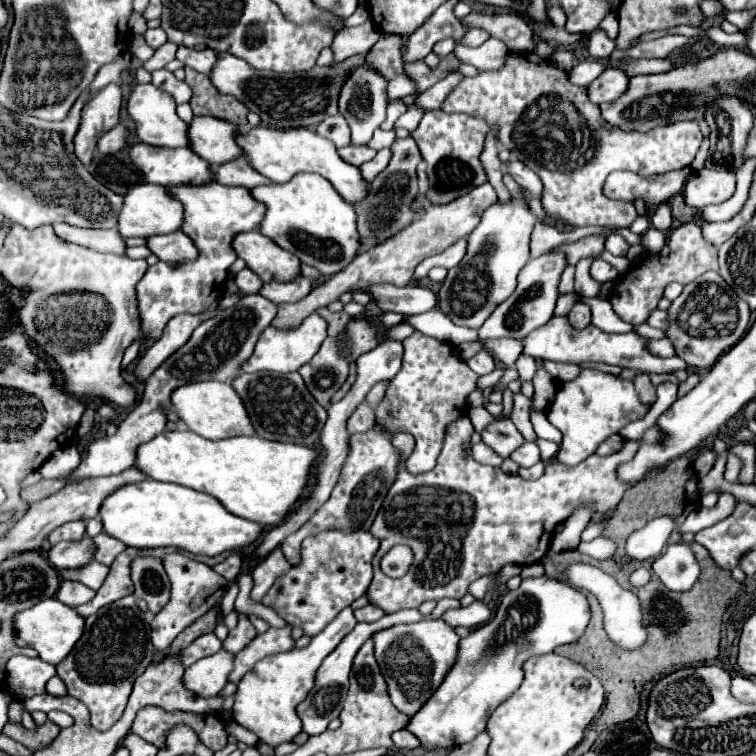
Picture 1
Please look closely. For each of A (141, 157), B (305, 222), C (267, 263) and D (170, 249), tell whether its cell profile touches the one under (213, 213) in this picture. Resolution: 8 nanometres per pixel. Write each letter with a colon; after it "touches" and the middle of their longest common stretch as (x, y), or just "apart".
A: touches (192, 185)
B: touches (263, 204)
C: touches (236, 236)
D: touches (187, 261)

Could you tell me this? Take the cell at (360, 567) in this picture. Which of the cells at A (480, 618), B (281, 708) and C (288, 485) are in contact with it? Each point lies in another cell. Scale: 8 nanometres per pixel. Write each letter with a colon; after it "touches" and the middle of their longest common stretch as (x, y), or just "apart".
A: apart
B: touches (331, 621)
C: apart

